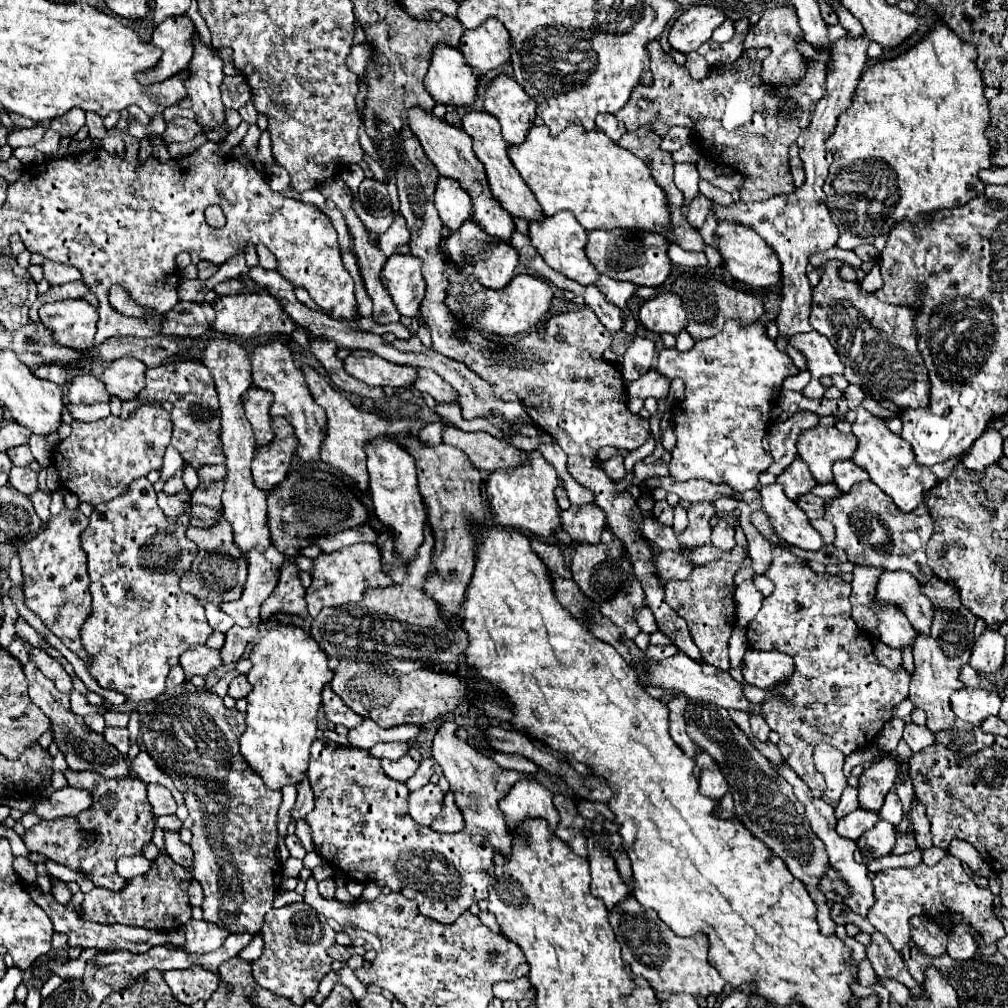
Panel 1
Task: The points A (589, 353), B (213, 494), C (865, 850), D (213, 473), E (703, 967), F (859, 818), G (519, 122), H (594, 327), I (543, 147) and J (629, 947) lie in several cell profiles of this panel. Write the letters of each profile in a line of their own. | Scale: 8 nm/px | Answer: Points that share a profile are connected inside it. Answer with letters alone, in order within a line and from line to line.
A H
B
C
D
E J
F
G
I

